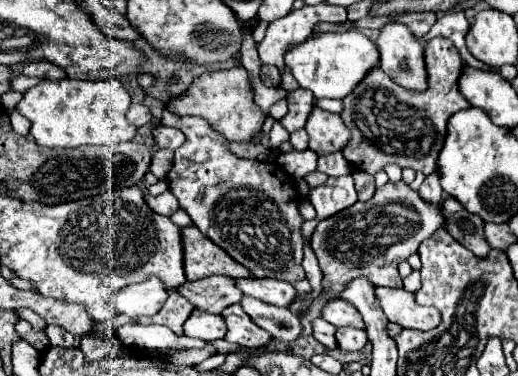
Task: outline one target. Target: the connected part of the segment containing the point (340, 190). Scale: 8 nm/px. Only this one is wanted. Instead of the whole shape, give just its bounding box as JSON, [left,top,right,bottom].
[297,174,357,239]

